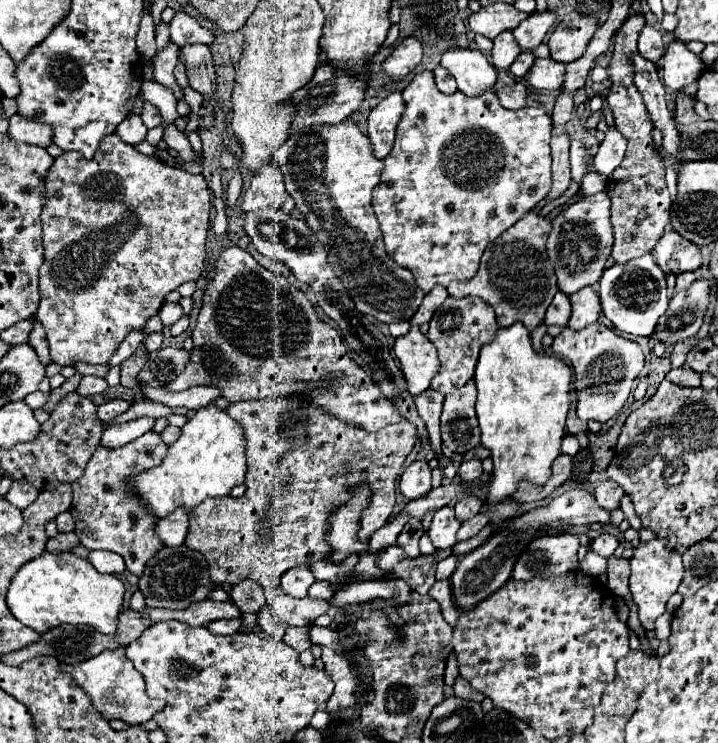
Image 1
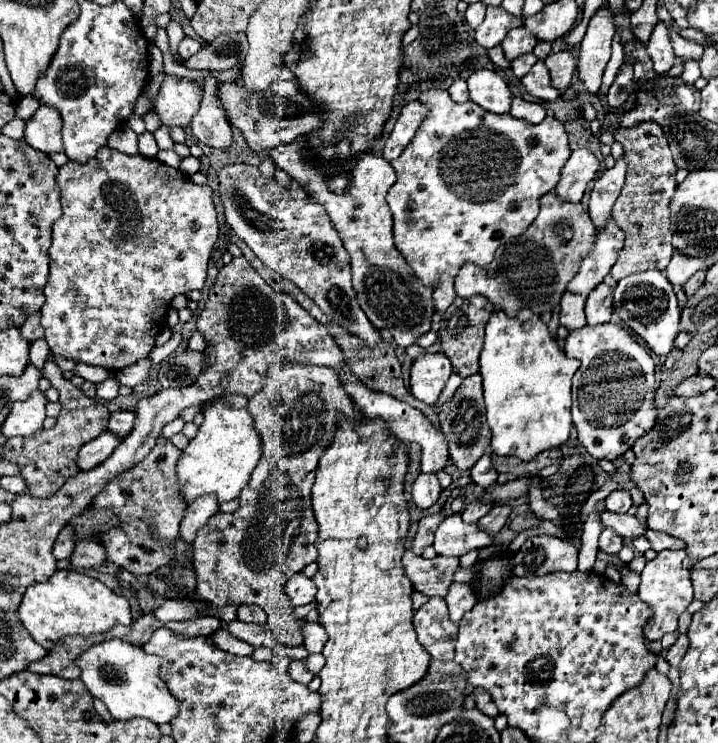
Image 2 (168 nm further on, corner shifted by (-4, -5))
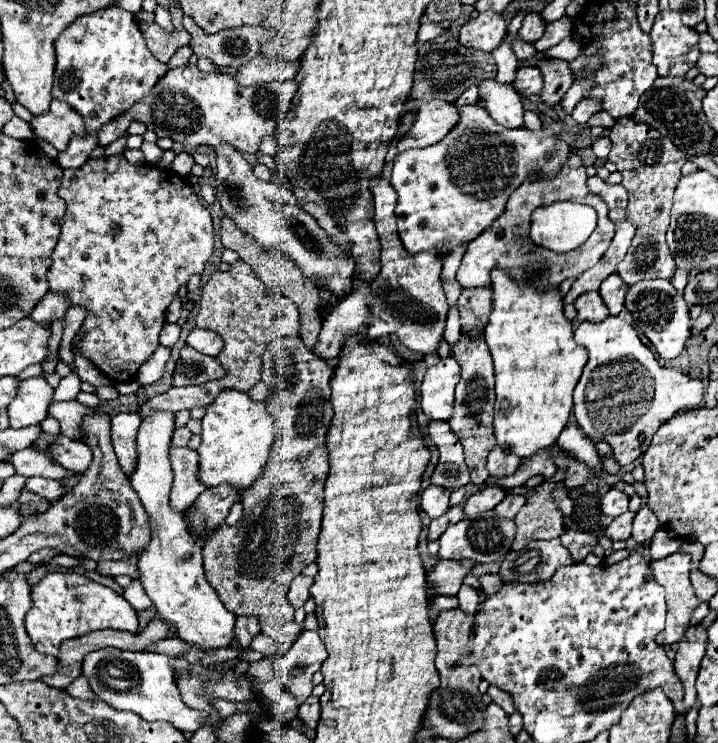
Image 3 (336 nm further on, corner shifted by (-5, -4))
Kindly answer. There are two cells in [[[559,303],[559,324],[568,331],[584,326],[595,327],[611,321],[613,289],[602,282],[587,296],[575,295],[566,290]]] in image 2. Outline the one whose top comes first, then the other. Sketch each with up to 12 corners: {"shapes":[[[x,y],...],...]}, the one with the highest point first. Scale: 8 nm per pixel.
{"shapes":[[[604,282],[587,295],[587,326],[611,321],[613,289]],[[566,290],[560,303],[559,324],[568,331],[586,324],[587,296]]]}

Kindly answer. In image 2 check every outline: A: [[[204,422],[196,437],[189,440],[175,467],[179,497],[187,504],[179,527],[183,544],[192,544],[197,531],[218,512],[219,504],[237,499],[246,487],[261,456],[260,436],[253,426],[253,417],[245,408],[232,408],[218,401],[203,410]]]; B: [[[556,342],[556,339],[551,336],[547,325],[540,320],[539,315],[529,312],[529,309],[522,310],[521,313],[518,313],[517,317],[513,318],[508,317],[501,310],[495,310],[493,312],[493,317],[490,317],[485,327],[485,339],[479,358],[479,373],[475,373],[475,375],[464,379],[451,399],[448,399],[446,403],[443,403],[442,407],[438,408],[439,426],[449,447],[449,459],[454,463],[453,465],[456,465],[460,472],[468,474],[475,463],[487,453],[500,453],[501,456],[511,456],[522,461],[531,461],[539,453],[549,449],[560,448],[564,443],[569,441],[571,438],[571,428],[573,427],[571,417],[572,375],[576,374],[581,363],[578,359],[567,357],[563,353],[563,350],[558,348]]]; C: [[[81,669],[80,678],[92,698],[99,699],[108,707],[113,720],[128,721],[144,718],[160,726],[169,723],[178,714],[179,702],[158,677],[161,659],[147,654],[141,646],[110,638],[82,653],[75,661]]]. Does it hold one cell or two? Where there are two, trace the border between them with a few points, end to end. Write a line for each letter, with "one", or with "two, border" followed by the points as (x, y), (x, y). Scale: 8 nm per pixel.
A: two, border (187, 504), (198, 496), (209, 493), (214, 496), (218, 504)
B: two, border (479, 371), (482, 378), (482, 400), (485, 421), (490, 431), (490, 452)
C: one

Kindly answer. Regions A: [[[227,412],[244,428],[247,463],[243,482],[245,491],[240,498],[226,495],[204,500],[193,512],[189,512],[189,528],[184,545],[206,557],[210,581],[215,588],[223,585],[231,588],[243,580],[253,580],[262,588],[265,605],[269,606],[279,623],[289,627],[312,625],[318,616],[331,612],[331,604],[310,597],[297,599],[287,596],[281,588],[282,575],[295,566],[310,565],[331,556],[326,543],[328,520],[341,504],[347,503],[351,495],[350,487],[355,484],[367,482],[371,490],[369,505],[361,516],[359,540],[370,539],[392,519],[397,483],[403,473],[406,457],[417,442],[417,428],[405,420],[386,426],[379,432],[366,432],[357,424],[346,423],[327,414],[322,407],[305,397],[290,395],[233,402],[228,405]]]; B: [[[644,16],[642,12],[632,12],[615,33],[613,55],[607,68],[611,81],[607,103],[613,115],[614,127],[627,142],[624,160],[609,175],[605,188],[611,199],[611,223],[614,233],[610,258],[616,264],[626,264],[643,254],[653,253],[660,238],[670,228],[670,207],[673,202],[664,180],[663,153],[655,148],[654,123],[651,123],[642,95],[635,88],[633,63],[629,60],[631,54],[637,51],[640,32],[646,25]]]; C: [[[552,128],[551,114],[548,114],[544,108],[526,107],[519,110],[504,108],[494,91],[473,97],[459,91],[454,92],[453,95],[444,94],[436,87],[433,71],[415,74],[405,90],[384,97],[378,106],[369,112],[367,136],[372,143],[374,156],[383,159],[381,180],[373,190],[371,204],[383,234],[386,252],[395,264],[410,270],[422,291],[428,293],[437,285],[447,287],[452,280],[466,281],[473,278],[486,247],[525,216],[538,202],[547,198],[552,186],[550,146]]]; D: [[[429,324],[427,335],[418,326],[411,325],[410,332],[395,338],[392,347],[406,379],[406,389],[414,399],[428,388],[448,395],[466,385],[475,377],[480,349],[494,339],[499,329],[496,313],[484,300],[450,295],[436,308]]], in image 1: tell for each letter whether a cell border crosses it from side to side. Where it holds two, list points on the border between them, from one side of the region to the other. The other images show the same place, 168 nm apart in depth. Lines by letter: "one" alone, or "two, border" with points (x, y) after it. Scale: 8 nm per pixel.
A: one
B: one
C: two, border (401, 93), (404, 109), (396, 126), (393, 144), (383, 159)
D: two, border (427, 335), (438, 356), (438, 368), (430, 380), (429, 385), (431, 387)

